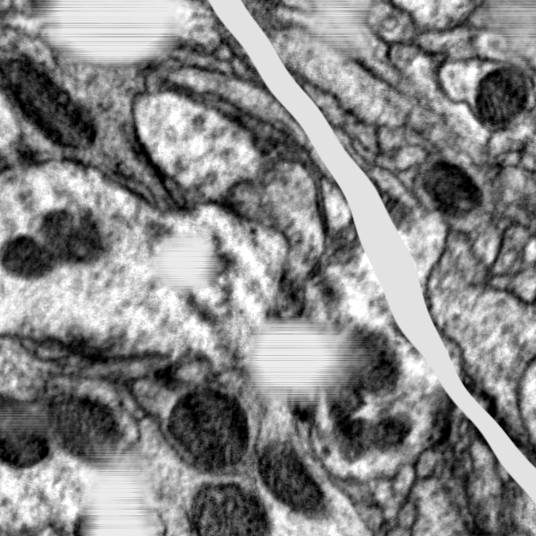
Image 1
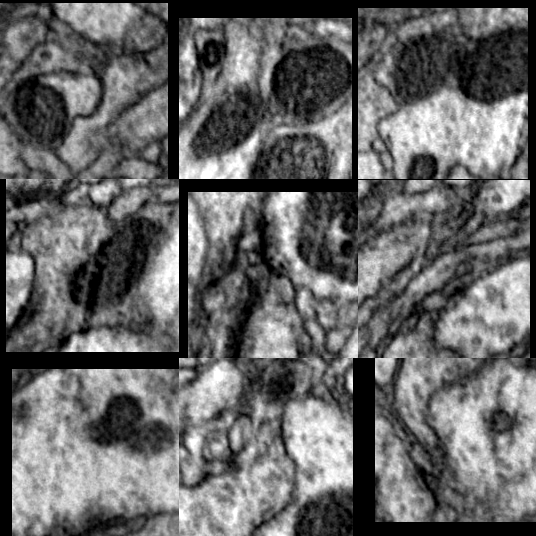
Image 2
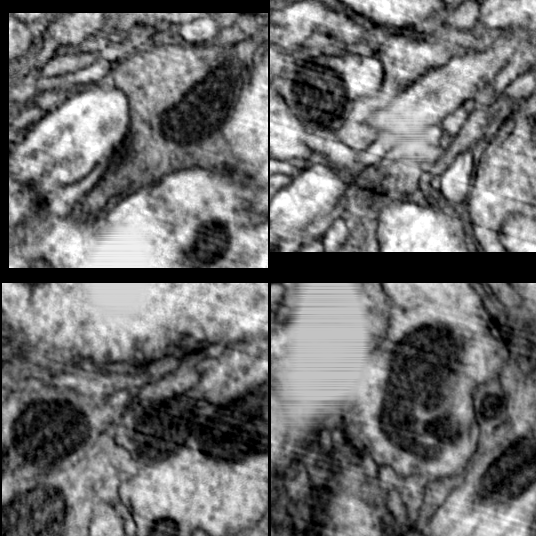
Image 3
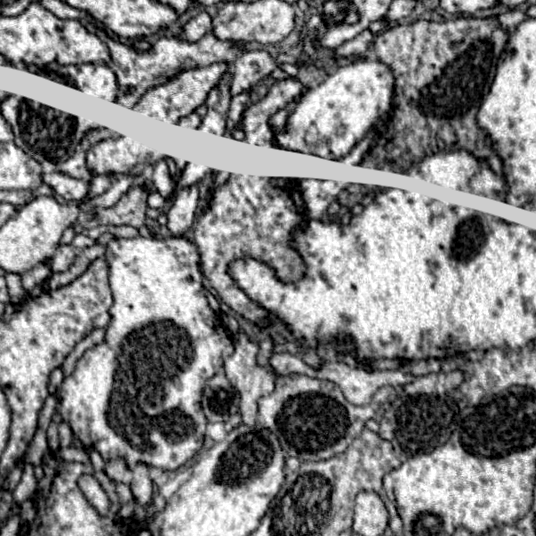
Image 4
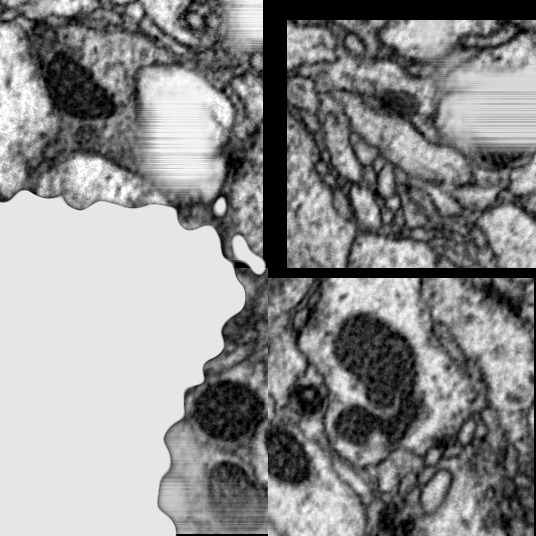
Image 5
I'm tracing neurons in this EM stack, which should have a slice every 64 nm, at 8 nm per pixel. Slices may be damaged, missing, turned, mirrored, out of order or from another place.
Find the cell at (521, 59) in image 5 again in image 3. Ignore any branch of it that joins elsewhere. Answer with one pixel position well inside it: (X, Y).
(292, 25)

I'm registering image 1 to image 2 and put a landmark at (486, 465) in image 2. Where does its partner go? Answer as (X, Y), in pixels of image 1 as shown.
(239, 305)

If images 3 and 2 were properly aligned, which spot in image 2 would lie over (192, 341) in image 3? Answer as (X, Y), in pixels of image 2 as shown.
(113, 517)

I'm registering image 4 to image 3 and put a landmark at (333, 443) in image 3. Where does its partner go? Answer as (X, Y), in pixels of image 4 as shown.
(60, 441)

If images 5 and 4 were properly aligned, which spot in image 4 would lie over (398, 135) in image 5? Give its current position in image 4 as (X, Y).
(157, 106)

